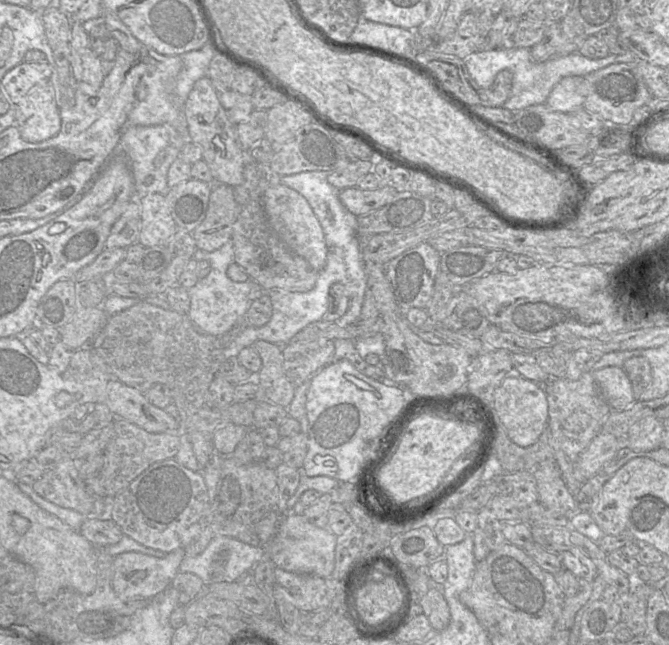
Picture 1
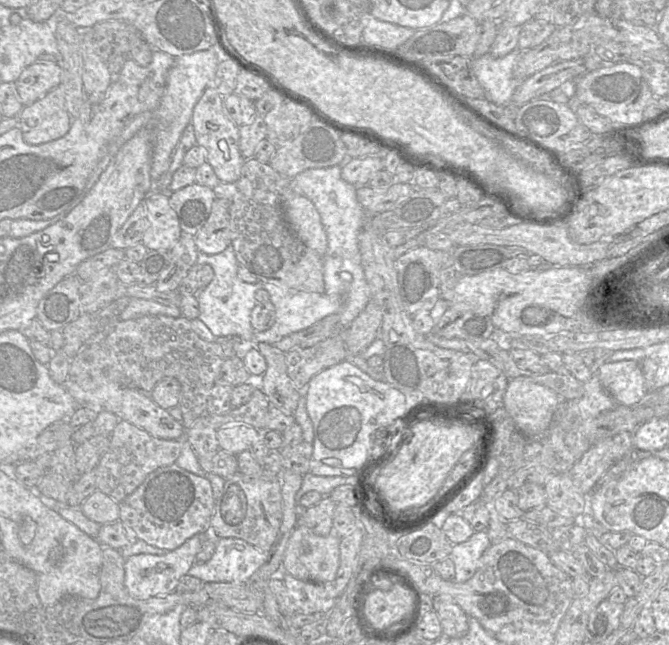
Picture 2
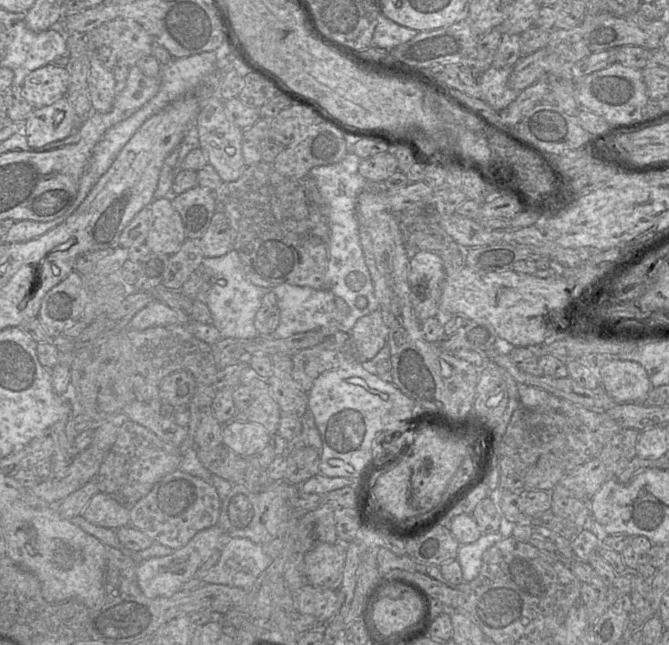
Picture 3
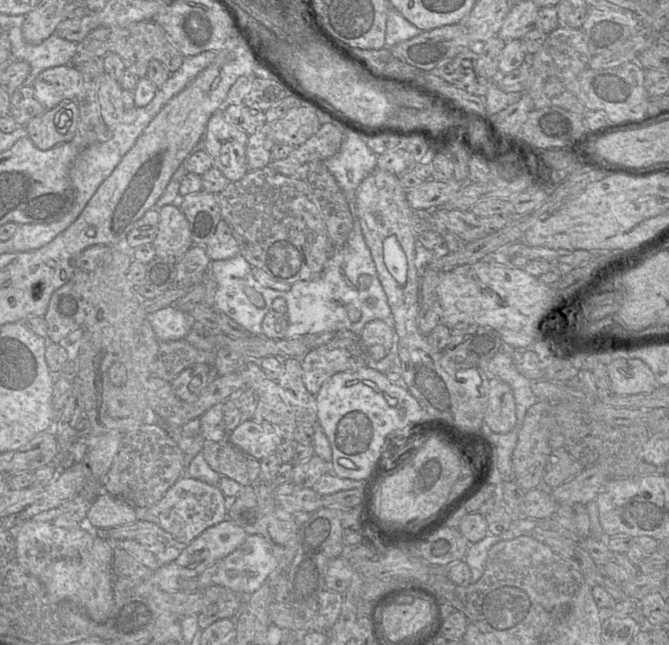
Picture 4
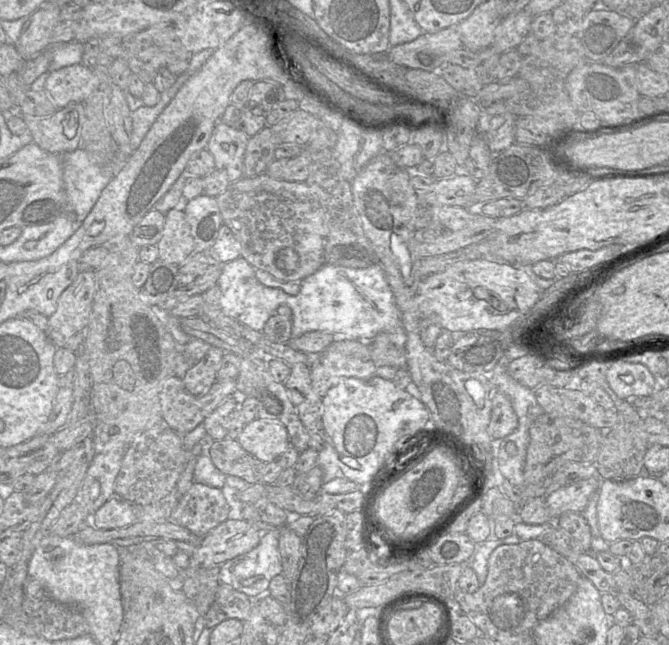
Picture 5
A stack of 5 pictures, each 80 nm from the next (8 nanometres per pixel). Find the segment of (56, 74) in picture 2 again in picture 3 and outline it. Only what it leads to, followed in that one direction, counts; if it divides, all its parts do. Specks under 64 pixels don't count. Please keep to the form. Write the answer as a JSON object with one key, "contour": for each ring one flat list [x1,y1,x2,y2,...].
{"contour":[[47,64,31,71,24,79,21,94,34,108,48,106,65,97,69,74,65,67]]}

